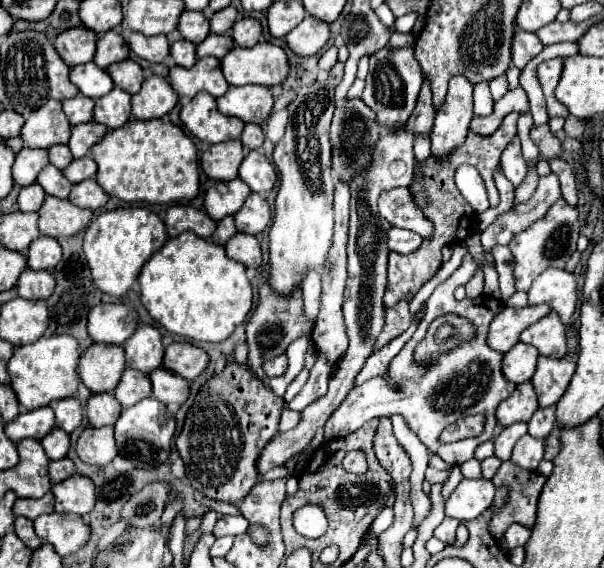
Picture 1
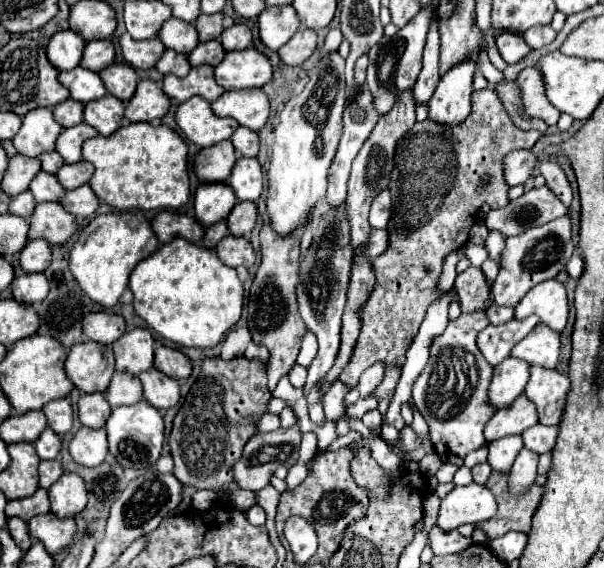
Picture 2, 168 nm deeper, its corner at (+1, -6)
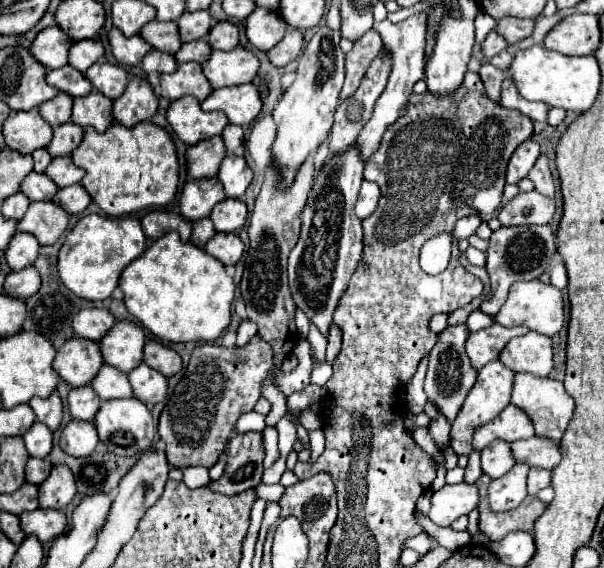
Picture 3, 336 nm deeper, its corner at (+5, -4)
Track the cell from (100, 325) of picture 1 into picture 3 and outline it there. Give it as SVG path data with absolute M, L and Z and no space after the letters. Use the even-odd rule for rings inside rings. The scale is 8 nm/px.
M81 309L73 317L73 331L77 337L101 341L115 325L115 317L109 309Z

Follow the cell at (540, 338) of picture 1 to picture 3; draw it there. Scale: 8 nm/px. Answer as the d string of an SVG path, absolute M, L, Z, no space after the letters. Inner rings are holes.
M529 331L527 335L509 341L499 355L499 361L515 373L529 371L533 375L545 377L553 369L551 337L537 331Z

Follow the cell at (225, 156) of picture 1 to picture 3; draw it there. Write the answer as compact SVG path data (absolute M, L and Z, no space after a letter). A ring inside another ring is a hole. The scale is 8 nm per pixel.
M221 137L205 139L187 149L187 173L193 179L217 177L221 159L225 159L227 151Z

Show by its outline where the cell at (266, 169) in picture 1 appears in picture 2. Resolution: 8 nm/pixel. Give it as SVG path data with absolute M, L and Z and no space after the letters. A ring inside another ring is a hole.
M241 157L229 177L229 185L233 187L239 201L255 201L263 191L263 173L257 159Z

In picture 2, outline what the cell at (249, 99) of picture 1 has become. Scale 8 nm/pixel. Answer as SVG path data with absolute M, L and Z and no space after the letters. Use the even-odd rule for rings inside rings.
M243 89L225 91L211 109L217 117L233 117L239 125L261 131L269 117L269 99L263 89Z

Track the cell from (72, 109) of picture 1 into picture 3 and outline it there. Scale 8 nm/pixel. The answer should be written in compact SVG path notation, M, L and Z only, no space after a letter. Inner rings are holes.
M59 93L55 99L51 101L45 101L39 111L41 111L41 117L51 125L51 127L57 127L57 125L63 125L67 121L71 121L71 109L73 109L73 99L65 93Z

